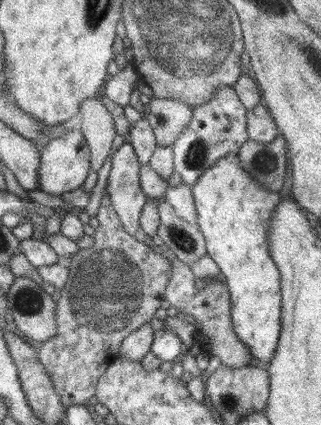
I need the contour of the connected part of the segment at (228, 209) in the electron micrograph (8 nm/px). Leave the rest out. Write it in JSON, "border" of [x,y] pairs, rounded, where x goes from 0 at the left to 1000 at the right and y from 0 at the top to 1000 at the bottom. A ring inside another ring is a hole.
{"border":[[[741,365],[735,367],[698,367],[698,372],[673,379],[664,395],[648,395],[636,405],[611,433],[598,438],[598,459],[607,478],[607,494],[614,499],[614,529],[620,532],[623,546],[642,567],[645,600],[667,609],[670,621],[679,626],[685,640],[701,649],[701,673],[710,675],[717,689],[720,711],[720,751],[729,769],[729,781],[741,788],[741,795],[779,821],[791,842],[813,847],[810,861],[832,861],[844,852],[844,842],[854,838],[866,798],[875,779],[875,675],[872,675],[872,640],[854,621],[854,609],[844,605],[838,591],[838,522],[847,501],[860,496],[860,487],[872,482],[872,459],[860,452],[835,452],[822,447],[822,440],[804,438],[773,405],[754,400],[748,381],[741,381]]]}

